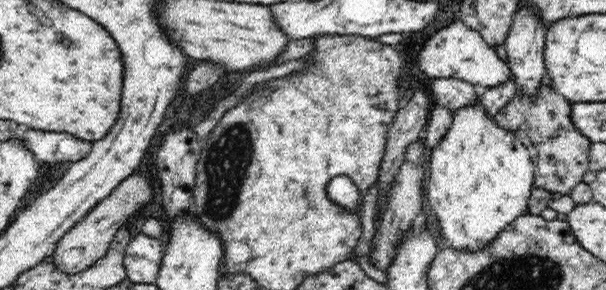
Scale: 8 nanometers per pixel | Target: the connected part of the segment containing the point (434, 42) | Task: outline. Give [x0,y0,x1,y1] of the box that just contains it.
[419,20,512,91]

